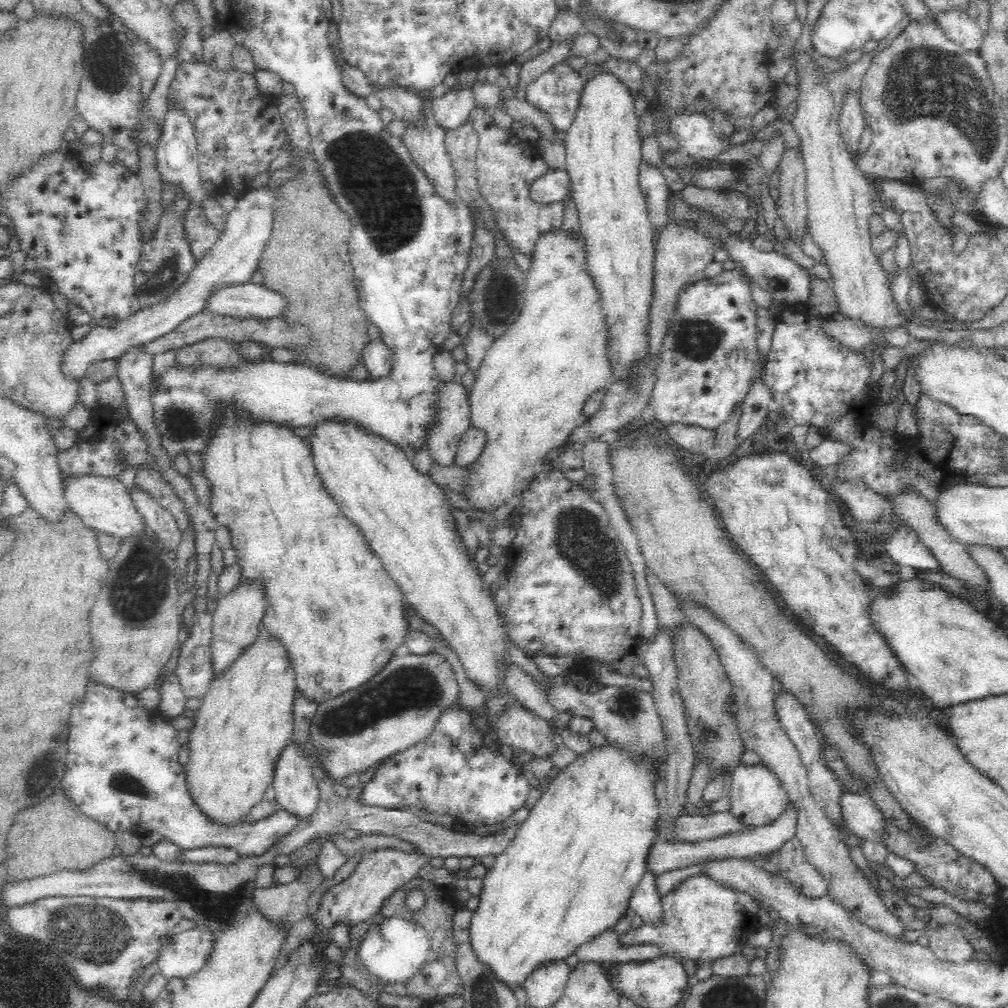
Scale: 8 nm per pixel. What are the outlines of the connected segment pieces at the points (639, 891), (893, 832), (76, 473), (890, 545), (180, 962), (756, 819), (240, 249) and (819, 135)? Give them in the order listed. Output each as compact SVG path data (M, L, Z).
M649 868L630 900L629 910L638 912L642 916L644 924L649 926L662 926L665 921L662 897L660 897L654 882L656 876L656 871Z
M891 822L890 825L890 838L888 838L887 847L892 853L908 859L916 865L917 872L920 872L925 878L928 878L932 882L933 886L944 888L960 898L966 898L966 900L975 900L978 893L994 893L993 892L993 876L987 868L982 865L978 865L970 858L965 858L956 853L950 846L940 838L934 837L934 844L930 851L924 853L916 849L916 844L913 844L911 840L904 836L901 832L898 832Z
M126 396L121 400L118 405L110 405L102 400L96 402L97 405L89 410L86 426L76 430L74 444L57 452L56 462L64 480L74 481L74 478L84 477L116 479L128 470L132 470L134 474L140 474L142 470L153 470L164 480L165 474L162 473L157 454L152 453L149 434L134 421Z
M912 529L900 530L884 545L888 555L900 566L912 566L926 572L941 570L938 559Z
M200 921L194 922L188 930L178 932L169 938L158 954L159 972L166 977L184 976L198 970L206 960L212 940L214 940L212 927Z
M763 764L738 766L726 786L725 794L730 799L729 813L738 824L744 827L762 827L772 824L780 818L791 801L782 782Z
M263 188L245 192L238 198L235 209L227 214L227 219L219 240L209 252L195 263L194 269L173 294L145 307L140 313L116 328L92 328L80 340L70 343L63 351L60 359L60 375L66 381L80 382L87 377L93 362L104 359L115 359L127 346L136 343L148 343L177 329L188 318L209 309L211 299L228 286L236 286L250 282L259 270L259 263L265 245L271 236L273 221L273 191Z
M904 12L899 24L889 34L878 41L874 50L864 53L854 64L834 76L817 78L809 66L809 55L799 53L797 58L800 88L795 118L792 120L796 132L801 138L801 151L806 167L806 198L808 199L808 222L810 240L822 251L830 275L831 289L838 305L837 313L850 321L862 323L868 331L869 341L865 344L866 356L882 358L890 346L886 334L902 329L908 318L898 310L900 306L894 300L890 287L889 273L884 270L878 255L872 251L870 241L870 218L874 213L868 183L860 172L858 164L843 141L837 125L838 105L846 87L860 86L860 79L874 57L904 31L911 18Z

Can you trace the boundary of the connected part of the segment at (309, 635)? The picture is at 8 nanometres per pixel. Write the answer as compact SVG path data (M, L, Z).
M228 414L224 428L217 432L216 438L210 444L210 452L202 454L202 458L204 458L205 462L202 472L210 477L212 487L214 487L212 514L218 524L228 524L232 527L232 546L236 549L236 560L242 566L242 577L264 575L268 606L266 606L262 627L278 633L278 637L286 643L286 647L290 651L292 665L296 669L296 682L300 698L307 698L316 703L321 703L368 684L376 674L380 674L382 670L385 670L392 658L396 656L396 650L406 642L408 632L411 631L410 622L406 620L406 616L408 616L406 608L410 606L406 602L406 593L402 592L402 587L388 573L384 561L378 557L376 551L372 550L370 542L360 530L358 523L352 522L352 520L341 514L338 505L324 488L321 478L317 475L317 470L312 464L307 441L295 436L291 429L280 428L273 424L237 424L237 418L233 418L231 414Z

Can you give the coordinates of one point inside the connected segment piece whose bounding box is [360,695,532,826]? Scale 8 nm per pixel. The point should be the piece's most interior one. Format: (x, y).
(452, 770)

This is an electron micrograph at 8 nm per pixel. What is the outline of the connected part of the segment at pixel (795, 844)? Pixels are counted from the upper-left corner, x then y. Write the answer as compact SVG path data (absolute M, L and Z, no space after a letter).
M797 836L780 846L778 853L774 863L782 878L805 895L819 897L827 894L826 881L818 874L816 867L806 861L802 843Z

